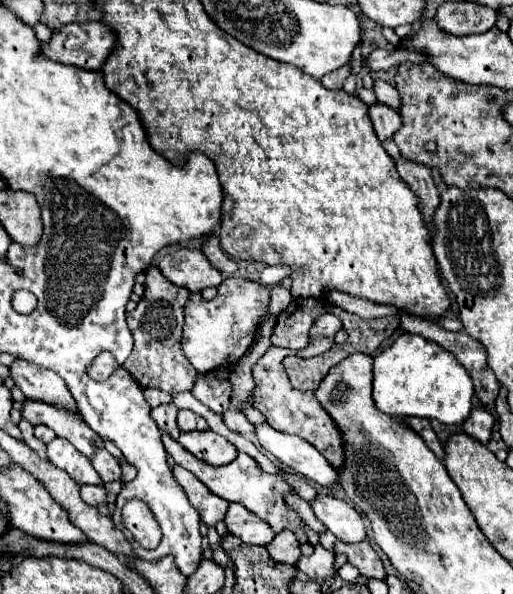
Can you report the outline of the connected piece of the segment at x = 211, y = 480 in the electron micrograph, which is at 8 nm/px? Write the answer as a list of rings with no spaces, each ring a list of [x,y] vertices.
[[[162,433],[162,443],[166,447],[166,451],[172,455],[172,459],[182,465],[184,469],[188,469],[190,473],[194,473],[214,495],[230,501],[230,503],[242,503],[246,509],[250,509],[254,515],[258,515],[260,519],[264,519],[274,533],[280,533],[284,529],[290,529],[298,535],[300,543],[306,543],[308,535],[304,531],[304,521],[300,519],[300,515],[284,501],[284,495],[292,493],[294,487],[284,479],[282,473],[266,473],[264,469],[260,469],[260,465],[246,453],[238,453],[238,457],[222,467],[212,467],[200,459],[196,459],[192,453],[188,453],[178,441],[174,441],[168,433]]]

